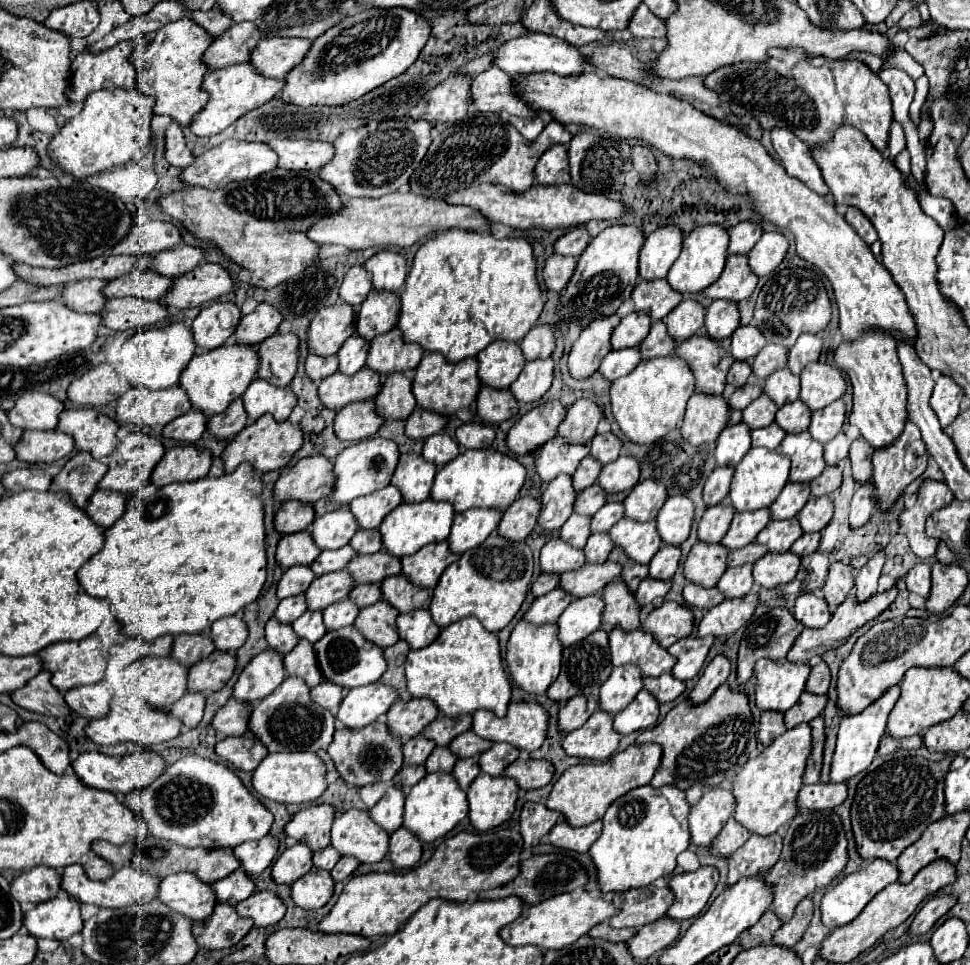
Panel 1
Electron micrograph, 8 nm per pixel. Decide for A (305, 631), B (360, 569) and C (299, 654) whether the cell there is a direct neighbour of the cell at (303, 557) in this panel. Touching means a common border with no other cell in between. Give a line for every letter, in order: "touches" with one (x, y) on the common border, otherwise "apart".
A: apart
B: apart
C: apart

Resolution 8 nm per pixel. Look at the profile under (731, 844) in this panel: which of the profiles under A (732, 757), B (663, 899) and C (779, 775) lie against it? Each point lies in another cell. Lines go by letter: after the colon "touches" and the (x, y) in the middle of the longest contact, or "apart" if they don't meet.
A: apart
B: apart
C: touches (742, 824)

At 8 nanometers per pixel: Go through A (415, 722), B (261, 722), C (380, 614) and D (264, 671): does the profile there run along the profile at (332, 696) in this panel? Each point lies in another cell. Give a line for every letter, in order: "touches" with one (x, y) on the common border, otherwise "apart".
A: apart
B: touches (316, 702)
C: apart
D: apart

